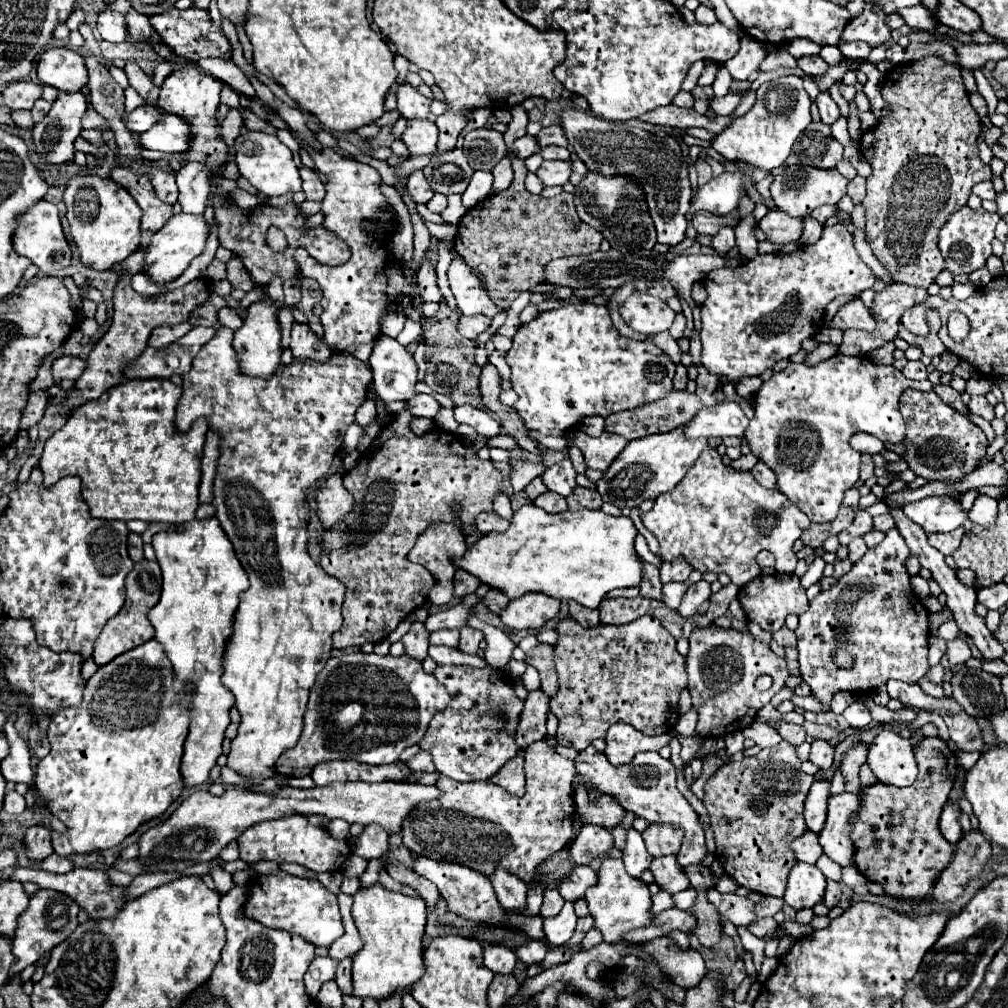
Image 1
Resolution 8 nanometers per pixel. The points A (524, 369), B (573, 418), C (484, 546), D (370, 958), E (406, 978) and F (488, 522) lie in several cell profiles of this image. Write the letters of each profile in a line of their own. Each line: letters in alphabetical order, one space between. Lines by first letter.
A B
C
D E
F

